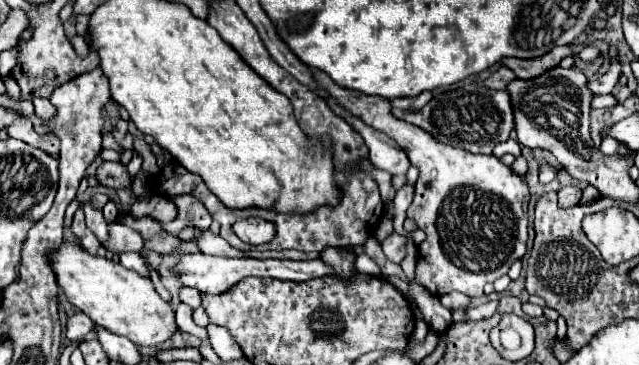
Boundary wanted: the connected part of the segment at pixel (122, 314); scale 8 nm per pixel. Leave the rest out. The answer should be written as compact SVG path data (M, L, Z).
M63 241L57 249L53 249L49 253L49 261L51 261L51 269L57 277L57 285L63 291L63 295L67 297L69 303L73 303L79 311L83 311L85 315L89 315L93 319L93 323L109 329L111 333L117 335L125 335L129 337L135 345L159 345L163 341L167 341L173 331L177 331L177 323L175 323L175 313L171 311L171 307L159 297L159 293L155 291L151 279L145 279L141 275L137 275L131 269L125 269L121 263L113 263L111 259L99 257L99 255L91 255L87 253L79 243L69 243Z

